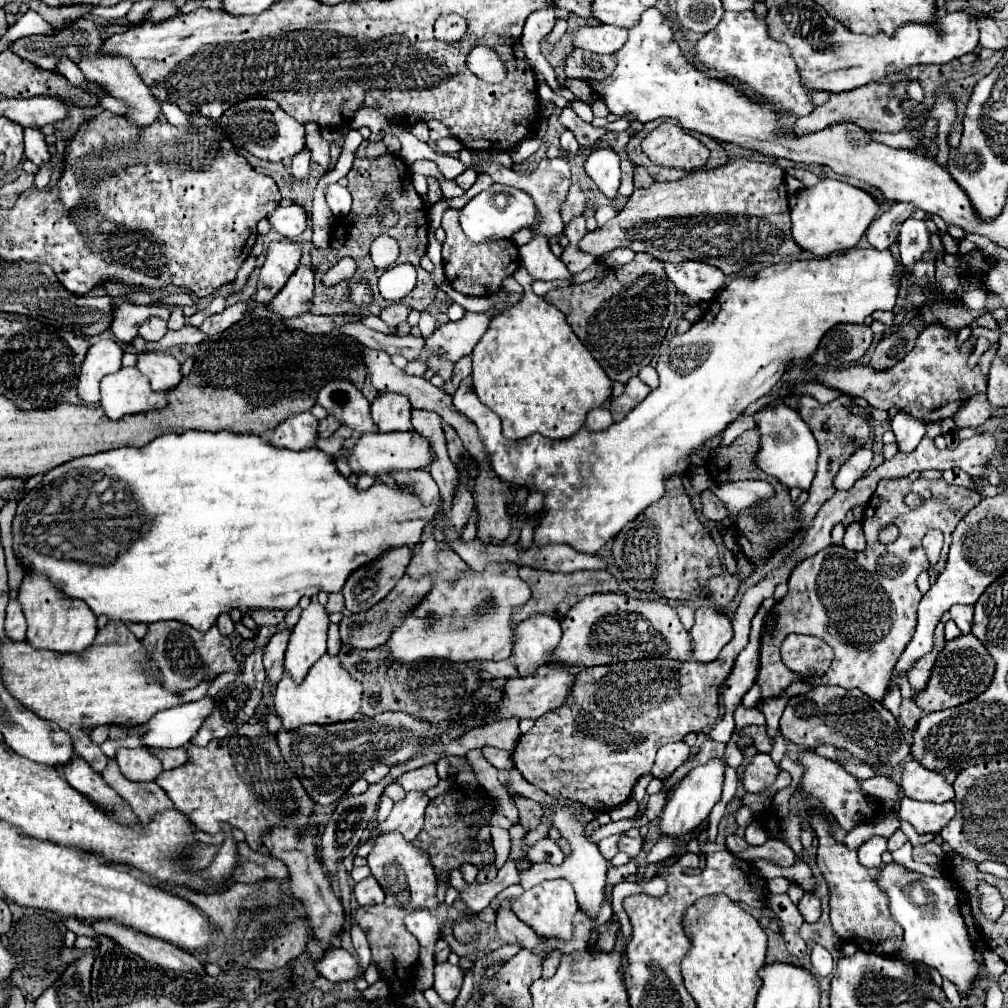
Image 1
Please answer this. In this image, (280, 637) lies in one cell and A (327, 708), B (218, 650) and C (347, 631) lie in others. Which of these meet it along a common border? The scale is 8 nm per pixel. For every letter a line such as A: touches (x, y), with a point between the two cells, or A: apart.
A: touches (280, 677)
B: apart
C: apart

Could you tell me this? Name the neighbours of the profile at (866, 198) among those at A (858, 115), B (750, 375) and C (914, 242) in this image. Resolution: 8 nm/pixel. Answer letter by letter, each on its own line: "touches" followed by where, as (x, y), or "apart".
A: apart
B: touches (834, 253)
C: apart

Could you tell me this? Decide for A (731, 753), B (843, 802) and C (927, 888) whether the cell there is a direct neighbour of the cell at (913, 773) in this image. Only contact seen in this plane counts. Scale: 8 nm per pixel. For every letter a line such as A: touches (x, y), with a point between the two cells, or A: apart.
A: apart
B: apart
C: apart

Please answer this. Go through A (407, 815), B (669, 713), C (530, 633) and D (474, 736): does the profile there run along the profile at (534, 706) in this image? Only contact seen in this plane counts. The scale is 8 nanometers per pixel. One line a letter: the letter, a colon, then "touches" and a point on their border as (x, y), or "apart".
A: apart
B: touches (564, 701)
C: touches (533, 672)
D: touches (505, 718)

